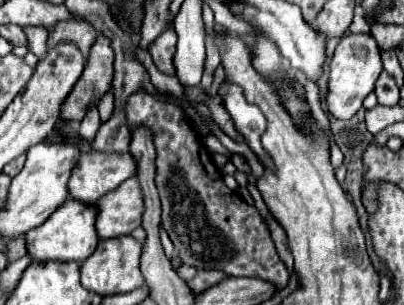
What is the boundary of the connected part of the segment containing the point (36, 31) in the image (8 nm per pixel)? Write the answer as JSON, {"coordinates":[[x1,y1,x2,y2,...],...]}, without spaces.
{"coordinates":[[25,27,25,35,29,39,29,51,33,51,39,59,47,55,47,29,45,27]]}

